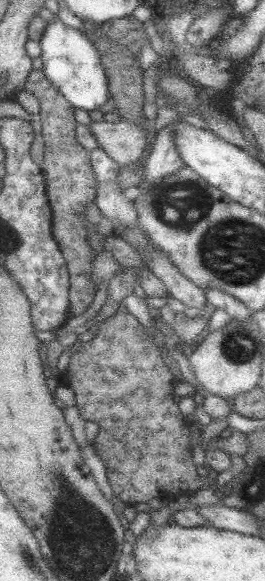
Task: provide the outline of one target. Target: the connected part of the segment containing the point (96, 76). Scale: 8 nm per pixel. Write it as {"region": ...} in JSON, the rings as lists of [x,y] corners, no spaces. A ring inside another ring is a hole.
{"region":[[[55,16],[49,21],[42,38],[41,56],[47,78],[74,107],[83,108],[98,115],[98,108],[112,99],[108,73],[105,70],[102,54],[96,44],[81,30],[67,26]]]}

